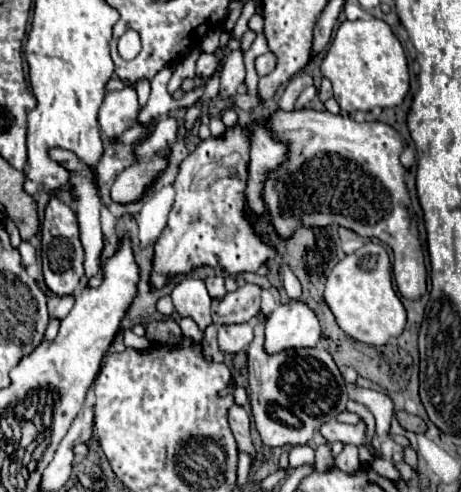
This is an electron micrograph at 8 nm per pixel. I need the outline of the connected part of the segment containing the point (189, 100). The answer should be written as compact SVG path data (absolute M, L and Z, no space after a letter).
M169 65L151 79L151 97L149 97L147 107L143 107L139 111L139 117L137 117L139 123L149 123L149 121L153 121L157 117L165 117L165 115L174 116L178 121L182 121L183 110L193 105L203 95L205 85L186 92L181 100L173 99L173 95L167 91L171 73L173 73L173 67Z

